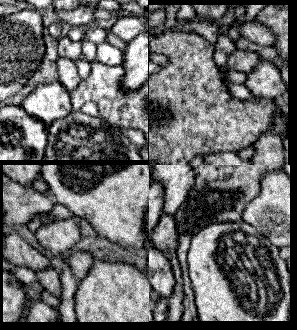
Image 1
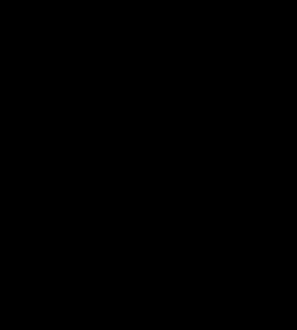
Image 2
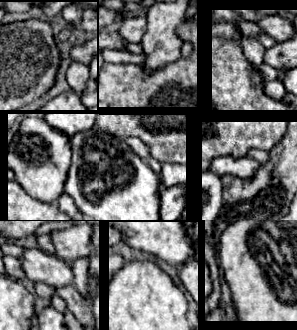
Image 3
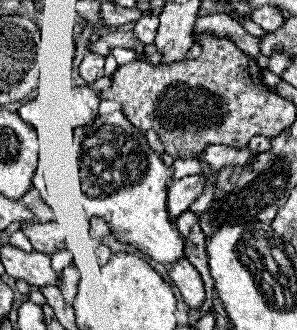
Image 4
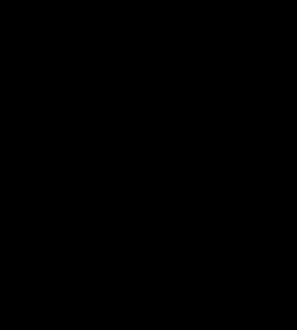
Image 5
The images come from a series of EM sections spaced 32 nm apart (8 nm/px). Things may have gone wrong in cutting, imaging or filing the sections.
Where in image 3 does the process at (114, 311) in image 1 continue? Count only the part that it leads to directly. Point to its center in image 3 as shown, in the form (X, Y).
(145, 312)

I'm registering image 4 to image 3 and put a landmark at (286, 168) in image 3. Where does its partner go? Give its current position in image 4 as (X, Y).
(291, 158)

